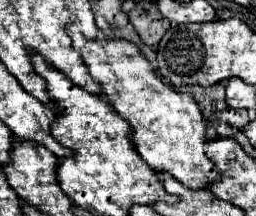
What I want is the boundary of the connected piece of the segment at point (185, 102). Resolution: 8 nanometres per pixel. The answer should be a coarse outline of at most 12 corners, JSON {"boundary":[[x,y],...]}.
{"boundary":[[126,40],[72,46],[138,154],[190,190],[212,182],[200,104]]}

